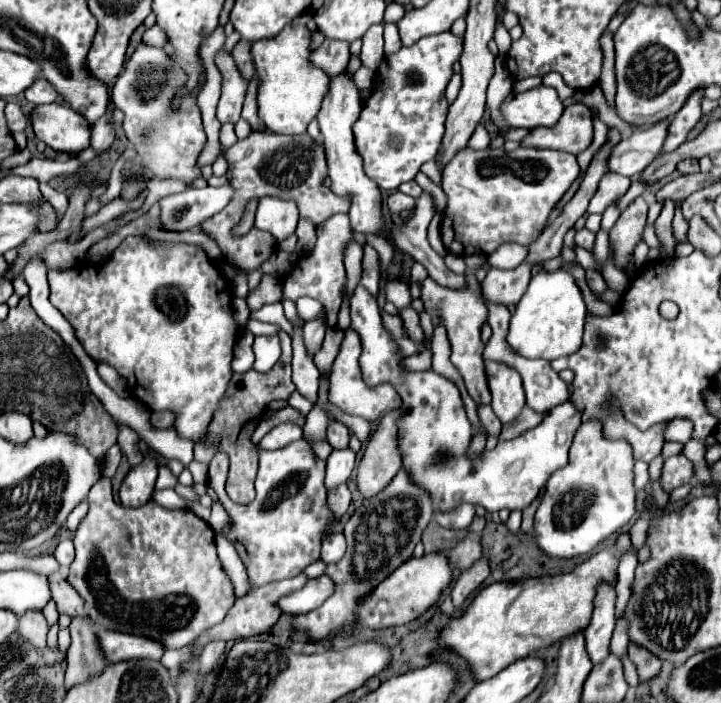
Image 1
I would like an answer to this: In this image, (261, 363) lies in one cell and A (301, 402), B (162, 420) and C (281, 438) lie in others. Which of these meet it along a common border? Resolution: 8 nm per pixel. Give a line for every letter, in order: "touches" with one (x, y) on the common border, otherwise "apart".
A: apart
B: apart
C: apart

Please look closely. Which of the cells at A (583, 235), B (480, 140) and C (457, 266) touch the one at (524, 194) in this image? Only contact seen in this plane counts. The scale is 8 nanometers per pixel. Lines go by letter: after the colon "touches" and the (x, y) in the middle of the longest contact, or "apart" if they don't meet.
A: apart
B: touches (476, 149)
C: touches (455, 254)

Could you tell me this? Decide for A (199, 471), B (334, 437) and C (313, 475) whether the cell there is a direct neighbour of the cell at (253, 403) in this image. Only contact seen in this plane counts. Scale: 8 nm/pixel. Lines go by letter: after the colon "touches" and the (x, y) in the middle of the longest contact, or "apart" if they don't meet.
A: touches (200, 462)
B: apart
C: touches (228, 474)

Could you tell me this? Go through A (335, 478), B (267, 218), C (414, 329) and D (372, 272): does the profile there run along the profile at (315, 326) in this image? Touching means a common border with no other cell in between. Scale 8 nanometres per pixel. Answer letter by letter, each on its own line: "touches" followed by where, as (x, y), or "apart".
A: apart
B: apart
C: apart
D: apart

